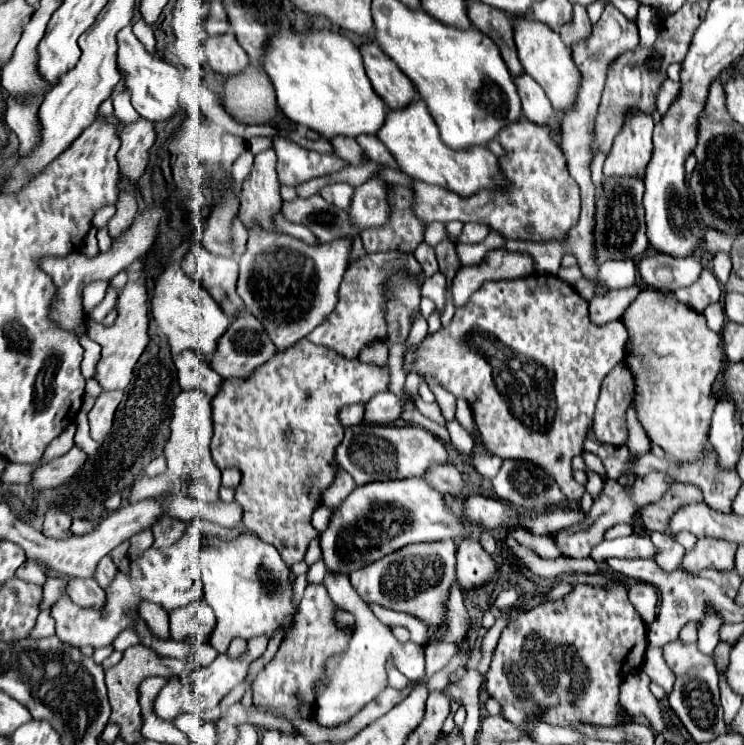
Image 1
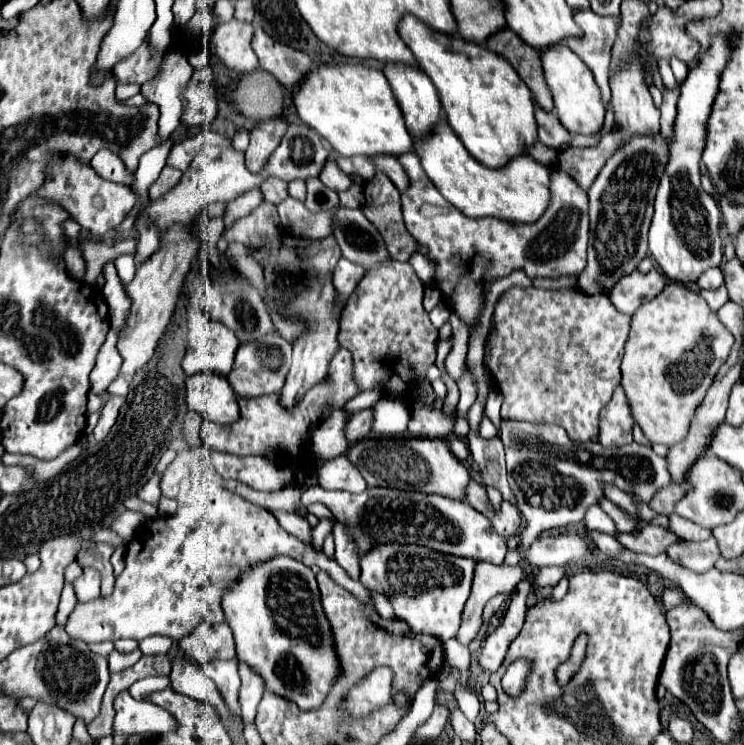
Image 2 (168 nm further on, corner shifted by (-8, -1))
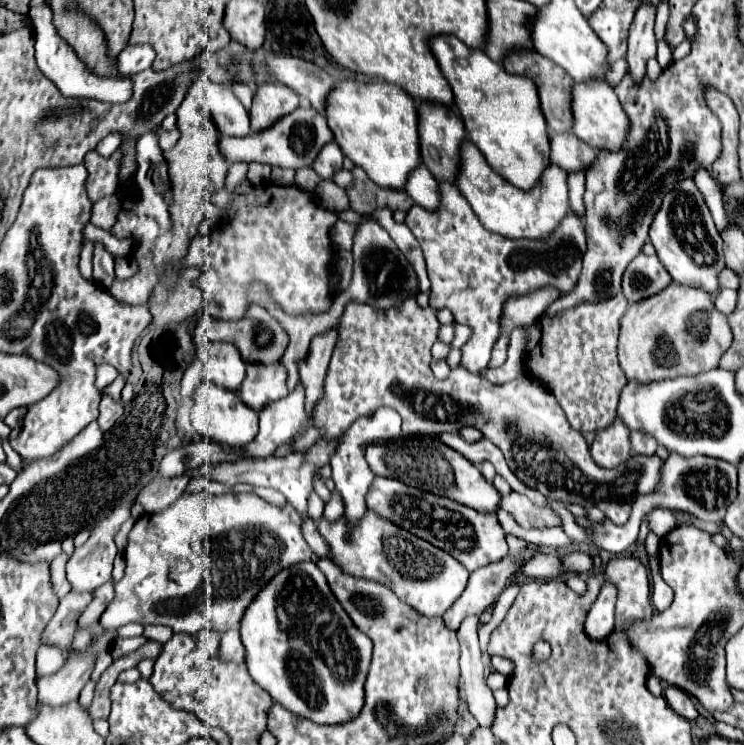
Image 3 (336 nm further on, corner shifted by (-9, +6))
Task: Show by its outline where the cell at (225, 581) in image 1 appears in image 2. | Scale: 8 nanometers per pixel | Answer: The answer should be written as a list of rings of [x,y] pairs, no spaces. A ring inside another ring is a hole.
[[[273,557],[273,561],[261,561],[261,565],[245,569],[237,581],[229,583],[229,589],[223,593],[221,607],[235,637],[237,657],[263,675],[265,689],[297,703],[301,709],[317,709],[339,675],[339,661],[335,657],[333,635],[329,631],[327,617],[321,609],[313,571],[293,557]]]

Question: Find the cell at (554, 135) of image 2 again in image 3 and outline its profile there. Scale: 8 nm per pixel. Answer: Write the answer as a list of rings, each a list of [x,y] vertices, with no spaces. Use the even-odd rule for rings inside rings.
[[[572,132],[552,134],[550,148],[552,148],[552,162],[568,174],[588,170],[598,156],[594,148],[586,146],[586,142],[576,138]]]

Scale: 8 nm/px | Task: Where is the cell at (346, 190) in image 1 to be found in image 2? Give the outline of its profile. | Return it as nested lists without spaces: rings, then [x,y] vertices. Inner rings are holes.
[[[327,161],[325,163],[325,169],[321,171],[319,179],[323,181],[325,187],[329,187],[329,189],[333,189],[337,193],[339,191],[347,191],[351,187],[351,179],[337,167],[335,161]]]

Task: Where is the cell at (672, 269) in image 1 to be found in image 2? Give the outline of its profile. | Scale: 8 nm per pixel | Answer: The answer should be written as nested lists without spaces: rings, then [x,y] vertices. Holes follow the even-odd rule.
[[[709,269],[705,271],[699,279],[697,279],[697,287],[701,289],[717,289],[723,285],[723,277],[721,277],[721,269]]]

